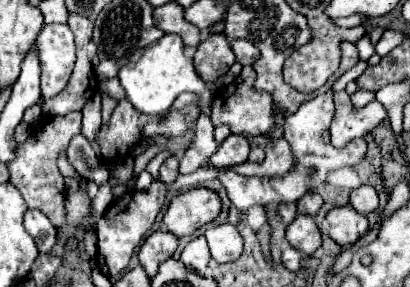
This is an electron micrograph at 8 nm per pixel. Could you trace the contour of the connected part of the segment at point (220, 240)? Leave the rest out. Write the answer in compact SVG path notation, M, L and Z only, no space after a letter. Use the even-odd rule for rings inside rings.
M220 224L206 230L206 240L210 246L210 254L216 262L226 264L236 260L242 254L242 236L232 224Z

